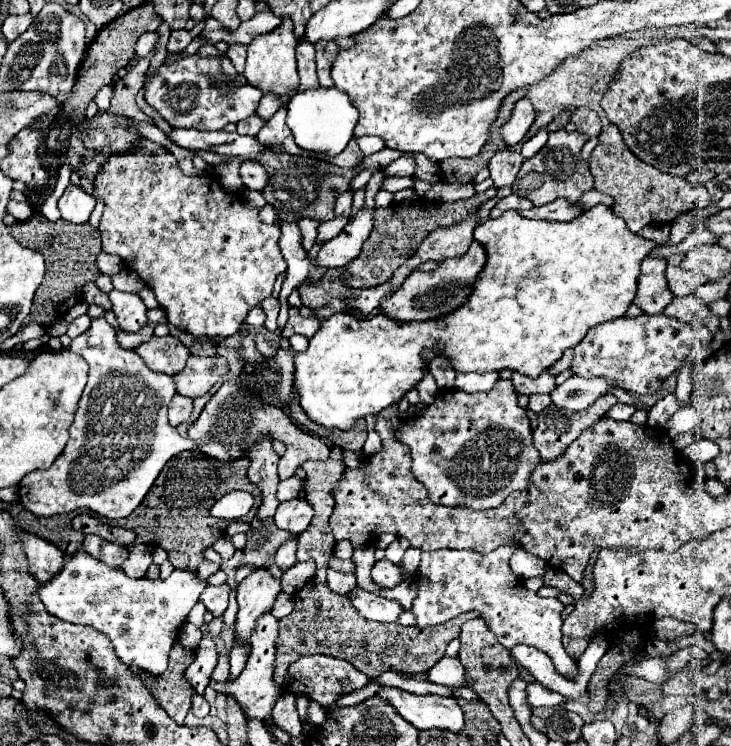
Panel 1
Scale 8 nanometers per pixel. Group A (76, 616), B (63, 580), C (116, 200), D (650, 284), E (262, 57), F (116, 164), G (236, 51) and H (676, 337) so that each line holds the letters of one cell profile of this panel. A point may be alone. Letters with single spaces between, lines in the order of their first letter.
A B
C F
D
E
G
H

